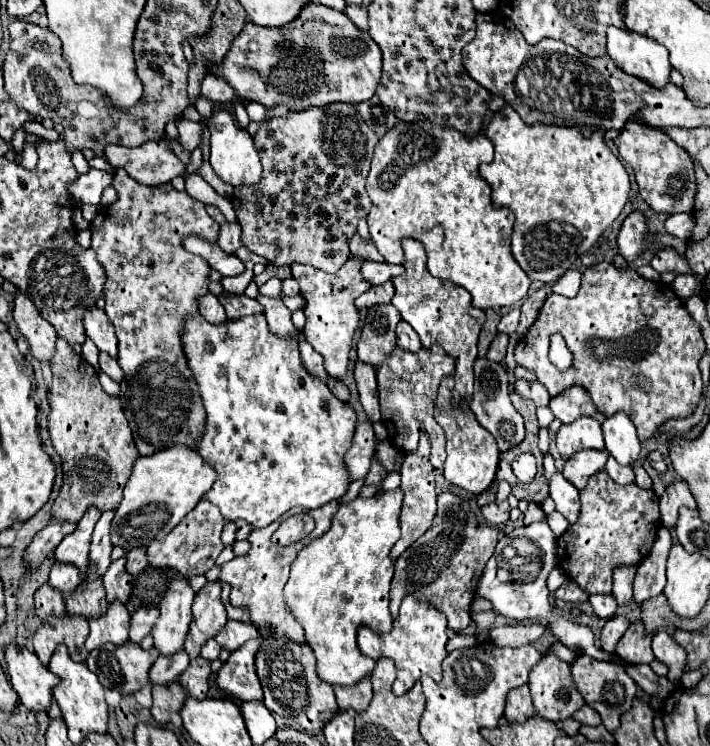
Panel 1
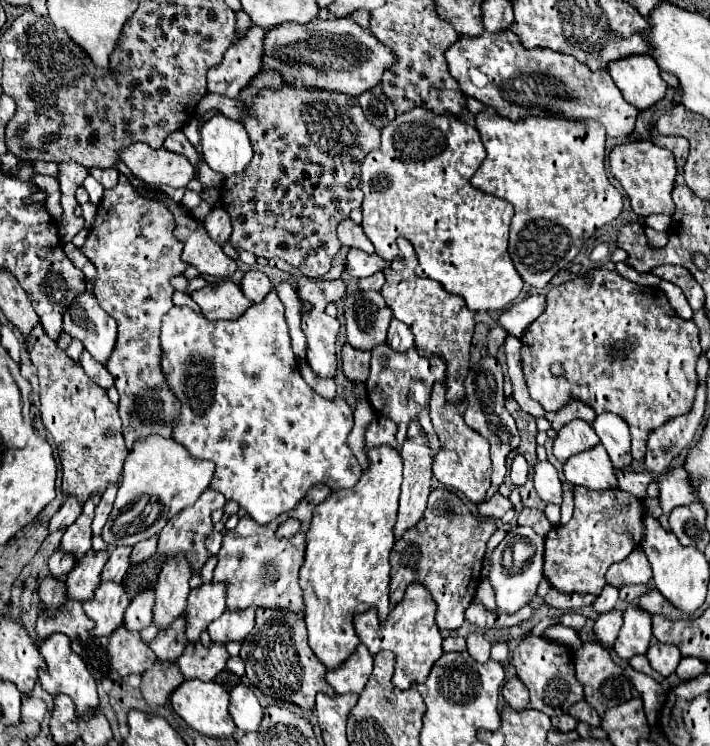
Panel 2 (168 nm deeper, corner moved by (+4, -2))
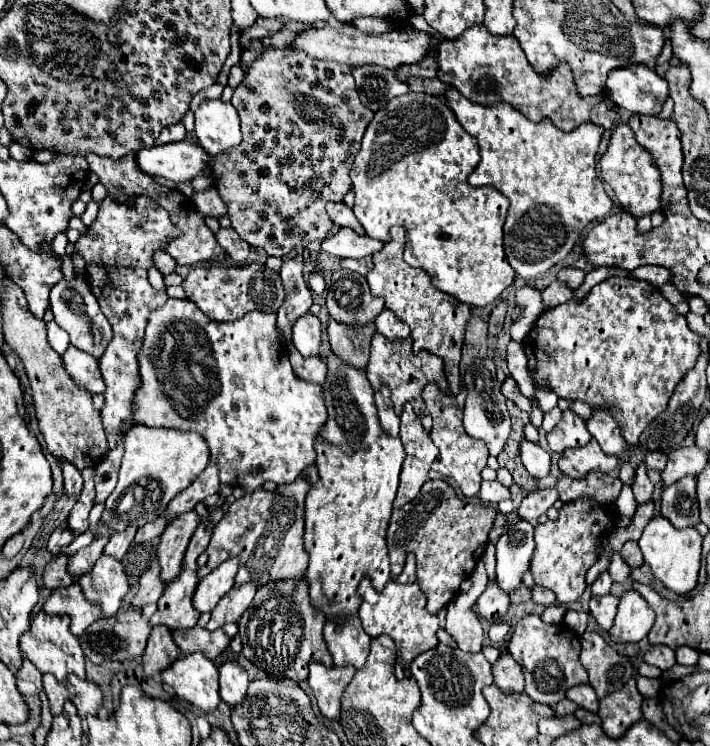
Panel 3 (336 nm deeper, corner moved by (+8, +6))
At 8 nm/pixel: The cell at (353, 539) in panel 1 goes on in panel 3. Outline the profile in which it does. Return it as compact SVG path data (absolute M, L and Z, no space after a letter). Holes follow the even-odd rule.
M335 354L329 356L327 368L329 372L323 390L329 420L323 426L323 432L319 434L319 440L315 444L315 466L319 470L321 480L315 484L315 488L307 494L305 500L305 550L309 554L309 568L305 580L309 584L311 606L321 612L327 620L335 622L337 628L341 628L347 618L353 618L359 610L361 600L357 596L357 586L363 578L369 578L377 592L381 592L391 579L386 532L399 486L399 472L405 460L405 450L399 438L393 438L381 430L375 412L373 388L365 372L345 364Z

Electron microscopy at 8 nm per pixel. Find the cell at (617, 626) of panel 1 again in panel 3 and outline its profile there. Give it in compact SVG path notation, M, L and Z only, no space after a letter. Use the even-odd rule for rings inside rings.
M607 594L601 598L591 598L591 602L589 602L591 616L605 632L609 632L613 626L613 618L617 614L617 604L619 604L619 598L615 598L613 594Z

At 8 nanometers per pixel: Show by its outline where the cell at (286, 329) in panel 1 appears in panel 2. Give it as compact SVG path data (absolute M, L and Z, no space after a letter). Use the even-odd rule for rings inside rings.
M257 268L247 270L247 274L241 280L241 290L245 292L247 298L251 298L251 302L257 302L257 304L263 302L263 298L271 292L271 288L273 284L269 282L267 274Z

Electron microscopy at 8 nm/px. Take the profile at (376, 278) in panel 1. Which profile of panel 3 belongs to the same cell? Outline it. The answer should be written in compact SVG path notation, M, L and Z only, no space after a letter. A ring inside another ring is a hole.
M341 228L335 236L329 236L323 240L321 250L335 258L365 258L383 248L381 240L359 236L351 228Z

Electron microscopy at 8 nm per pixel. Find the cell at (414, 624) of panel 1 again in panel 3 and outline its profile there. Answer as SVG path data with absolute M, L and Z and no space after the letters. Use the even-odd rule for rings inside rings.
M411 554L407 556L401 576L391 580L383 592L375 592L371 582L363 580L359 584L359 596L361 596L359 618L361 618L361 624L367 630L367 634L371 638L377 638L381 634L387 634L393 638L393 642L397 646L397 672L399 674L401 674L401 670L407 670L411 666L415 656L437 646L435 632L439 628L439 620L437 620L437 616L429 614L425 610L425 594L421 592L419 584L417 584L417 576L415 576L415 556L411 556Z

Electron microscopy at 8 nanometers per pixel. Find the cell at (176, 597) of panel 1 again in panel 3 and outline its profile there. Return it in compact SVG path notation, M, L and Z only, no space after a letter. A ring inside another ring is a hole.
M195 512L181 514L171 524L167 524L165 532L161 534L161 542L157 548L157 562L161 566L161 580L169 586L183 570L183 556L187 544L199 524L199 516Z

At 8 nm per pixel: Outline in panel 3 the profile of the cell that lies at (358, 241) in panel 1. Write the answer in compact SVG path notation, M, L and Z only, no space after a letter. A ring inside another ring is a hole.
M327 204L327 214L329 214L329 218L333 220L333 224L335 226L339 226L339 228L351 228L351 230L355 230L357 234L365 234L365 230L363 230L363 226L359 224L359 220L355 218L355 214L353 214L353 210L351 208L347 208L345 204Z

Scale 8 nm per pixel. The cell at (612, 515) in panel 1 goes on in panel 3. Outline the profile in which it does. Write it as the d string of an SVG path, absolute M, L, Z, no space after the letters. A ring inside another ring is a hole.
M583 496L579 500L567 502L559 510L557 520L547 520L535 528L535 554L531 558L531 574L535 584L545 586L555 592L557 602L571 604L579 600L585 584L587 570L599 558L597 550L601 546L601 536L611 534L617 528L619 512L615 504L601 504L591 496Z

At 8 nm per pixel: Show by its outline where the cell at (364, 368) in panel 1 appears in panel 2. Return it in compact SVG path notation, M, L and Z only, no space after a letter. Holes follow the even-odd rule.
M345 344L343 352L341 352L341 360L343 360L343 372L345 372L345 376L351 378L351 382L365 382L367 380L371 352L357 350L351 344Z

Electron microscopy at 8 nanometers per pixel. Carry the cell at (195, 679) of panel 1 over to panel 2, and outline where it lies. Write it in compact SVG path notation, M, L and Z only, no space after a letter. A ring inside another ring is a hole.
M189 642L183 654L177 658L177 664L187 680L201 678L209 682L225 668L227 658L229 652L221 642L211 642L209 646L203 646L201 642Z

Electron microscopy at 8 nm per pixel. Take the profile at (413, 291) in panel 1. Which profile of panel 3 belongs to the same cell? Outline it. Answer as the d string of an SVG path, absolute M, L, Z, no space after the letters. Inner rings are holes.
M401 230L399 240L391 238L381 252L373 254L375 268L367 274L367 282L371 286L371 294L373 296L381 296L385 300L385 306L399 320L409 324L411 338L413 338L413 352L429 350L435 356L443 358L449 390L453 394L457 394L459 392L461 346L463 346L467 320L471 318L471 306L455 300L453 296L447 296L445 292L439 292L431 284L431 278L427 276L427 272L423 272L419 268L411 268L403 260L403 248L405 248L405 234Z

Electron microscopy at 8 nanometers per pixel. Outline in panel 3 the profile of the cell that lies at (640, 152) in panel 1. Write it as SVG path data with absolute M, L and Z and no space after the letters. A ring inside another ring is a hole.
M617 124L613 130L613 136L609 140L607 152L599 160L601 176L607 180L607 184L615 190L621 206L633 214L635 218L641 218L645 214L653 214L661 208L661 176L659 168L655 168L655 160L651 160L651 152L645 148L639 148L639 142L635 140L635 134L627 124Z

